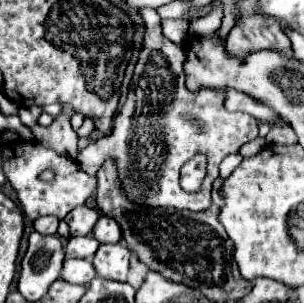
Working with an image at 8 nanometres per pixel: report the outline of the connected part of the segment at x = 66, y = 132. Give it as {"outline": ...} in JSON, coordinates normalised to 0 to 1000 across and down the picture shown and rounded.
{"outline":[[[211,340],[204,373],[178,393],[178,406],[164,419],[125,413],[122,393],[115,393],[115,383],[109,386],[109,363],[122,363],[122,347],[69,356],[59,380],[72,406],[99,419],[105,439],[118,446],[118,459],[151,485],[178,485],[178,498],[197,498],[197,512],[250,525],[257,446],[230,419],[230,393],[250,373],[250,360],[230,353],[224,340]]]}

